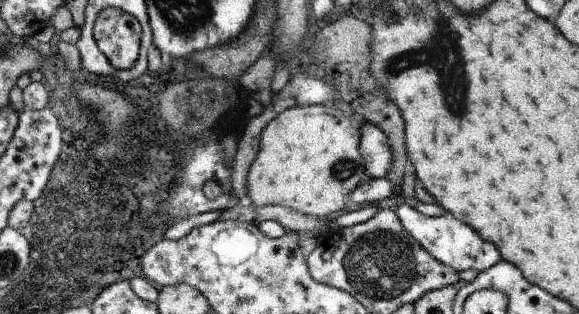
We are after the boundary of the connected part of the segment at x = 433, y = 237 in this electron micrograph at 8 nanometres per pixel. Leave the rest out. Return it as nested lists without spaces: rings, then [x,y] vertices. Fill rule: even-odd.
[[[402,201],[395,203],[394,209],[403,229],[432,258],[435,258],[435,261],[457,273],[467,270],[475,270],[478,274],[483,273],[502,261],[500,253],[497,252],[497,248],[493,244],[484,242],[475,230],[454,218],[451,213],[443,214],[437,218],[429,218]]]

